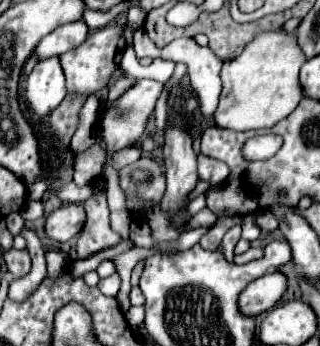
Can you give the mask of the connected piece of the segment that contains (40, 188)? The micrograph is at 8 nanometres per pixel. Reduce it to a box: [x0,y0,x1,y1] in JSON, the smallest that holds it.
[27,179,46,200]

